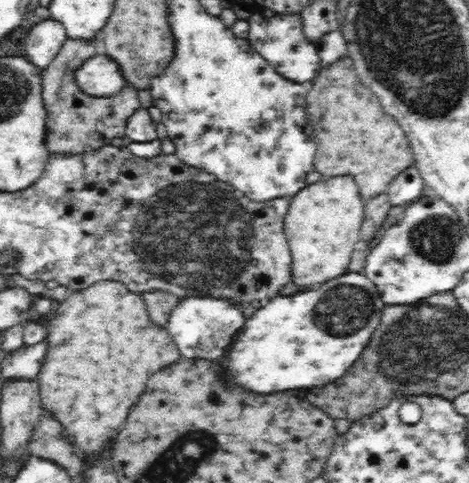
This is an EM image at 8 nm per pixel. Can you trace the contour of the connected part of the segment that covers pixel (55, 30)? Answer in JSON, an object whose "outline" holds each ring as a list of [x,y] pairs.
{"outline":[[[52,18],[40,20],[38,26],[34,26],[26,38],[26,48],[24,48],[26,55],[24,57],[43,71],[50,66],[50,62],[54,60],[66,39],[62,24]]]}

